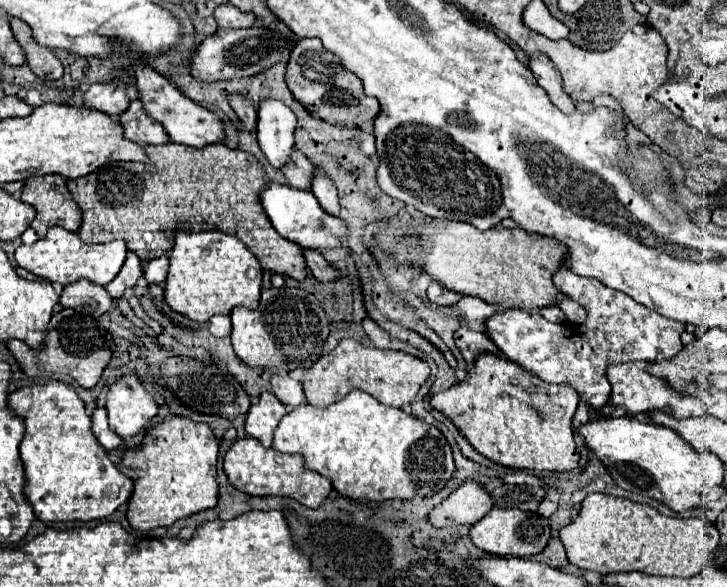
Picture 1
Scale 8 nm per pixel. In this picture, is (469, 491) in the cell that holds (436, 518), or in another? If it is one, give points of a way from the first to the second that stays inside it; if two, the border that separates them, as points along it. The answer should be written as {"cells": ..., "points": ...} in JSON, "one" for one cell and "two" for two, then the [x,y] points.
{"cells":"one","points":[[452,506]]}

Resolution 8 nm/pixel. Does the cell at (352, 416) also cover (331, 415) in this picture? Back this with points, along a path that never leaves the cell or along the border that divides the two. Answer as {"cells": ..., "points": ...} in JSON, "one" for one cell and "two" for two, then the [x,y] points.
{"cells":"one","points":[[341,416]]}

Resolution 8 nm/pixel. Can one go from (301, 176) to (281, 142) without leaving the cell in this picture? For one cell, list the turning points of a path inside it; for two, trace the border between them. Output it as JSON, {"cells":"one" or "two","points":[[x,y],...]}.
{"cells":"two","points":[[280,171],[291,160],[293,149],[295,149]]}

